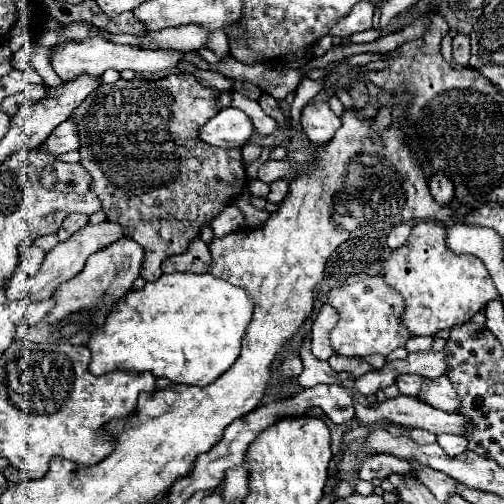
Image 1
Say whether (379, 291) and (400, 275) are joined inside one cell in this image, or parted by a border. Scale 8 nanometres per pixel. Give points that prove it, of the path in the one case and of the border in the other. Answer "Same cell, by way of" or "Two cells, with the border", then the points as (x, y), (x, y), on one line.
Two cells, with the border (379, 274), (383, 275), (386, 283), (403, 297), (404, 310), (403, 314), (400, 315), (400, 319), (401, 324), (409, 331), (410, 337)

